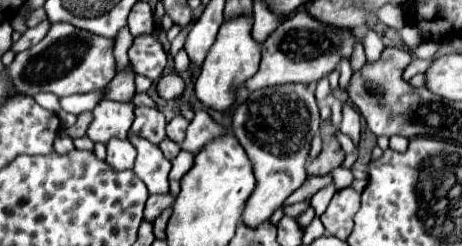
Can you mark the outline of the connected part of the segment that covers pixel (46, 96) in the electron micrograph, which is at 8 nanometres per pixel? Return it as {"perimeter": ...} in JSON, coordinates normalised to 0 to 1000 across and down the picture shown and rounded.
{"perimeter":[[[89,374],[78,382],[71,398],[87,431],[115,459],[123,459],[132,447],[128,398],[117,382]]]}

